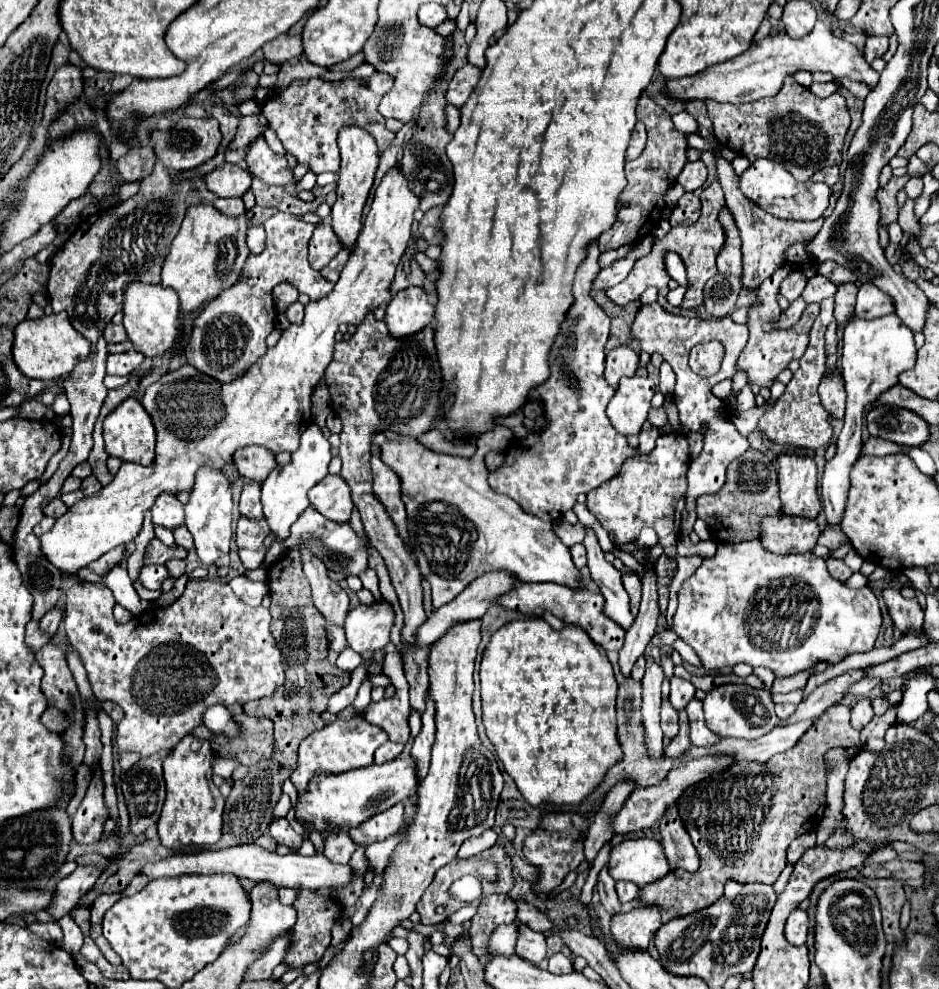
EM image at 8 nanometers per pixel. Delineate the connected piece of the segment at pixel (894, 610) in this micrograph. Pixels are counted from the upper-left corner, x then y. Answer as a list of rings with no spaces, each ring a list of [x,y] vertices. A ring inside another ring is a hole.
[[[885,588],[883,600],[889,608],[889,614],[895,622],[895,626],[905,634],[909,628],[921,630],[923,628],[923,608],[919,606],[919,600],[907,600],[901,596],[899,588]]]

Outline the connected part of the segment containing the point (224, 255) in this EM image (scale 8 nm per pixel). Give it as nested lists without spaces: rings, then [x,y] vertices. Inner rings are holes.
[[[193,204],[187,208],[185,220],[171,244],[171,252],[163,262],[161,284],[171,286],[181,300],[185,314],[191,314],[207,298],[231,288],[249,256],[245,238],[249,230],[247,214],[231,218],[211,204]]]

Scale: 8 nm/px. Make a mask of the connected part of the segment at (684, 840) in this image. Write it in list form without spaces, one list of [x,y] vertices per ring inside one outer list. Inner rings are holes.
[[[675,804],[661,818],[661,844],[671,868],[683,868],[689,872],[695,872],[695,868],[699,868],[699,856],[691,844],[691,838]]]

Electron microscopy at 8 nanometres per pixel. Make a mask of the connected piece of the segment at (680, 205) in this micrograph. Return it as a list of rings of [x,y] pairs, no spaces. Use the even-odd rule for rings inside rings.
[[[697,192],[683,194],[681,200],[677,202],[677,206],[671,212],[669,224],[671,226],[687,226],[687,224],[693,224],[699,218],[699,210],[701,210],[699,194]]]

